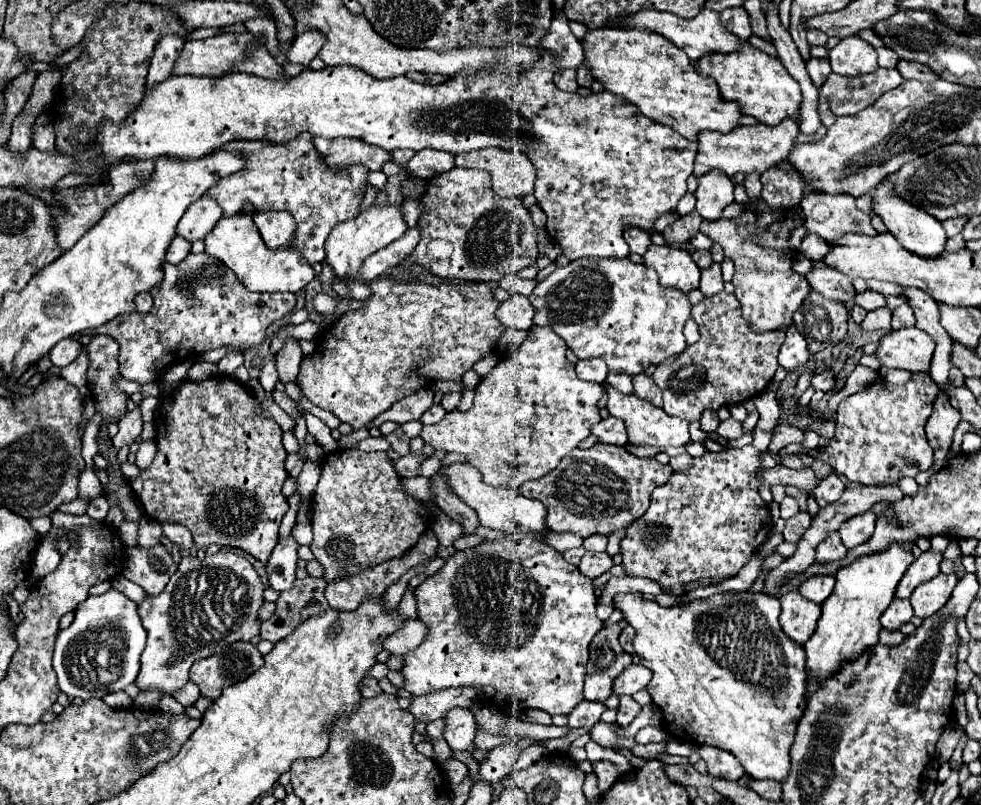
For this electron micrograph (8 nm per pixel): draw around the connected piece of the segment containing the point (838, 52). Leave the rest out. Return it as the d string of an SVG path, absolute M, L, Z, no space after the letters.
M847 36L831 48L829 62L833 72L841 76L861 76L879 68L875 48L859 36Z

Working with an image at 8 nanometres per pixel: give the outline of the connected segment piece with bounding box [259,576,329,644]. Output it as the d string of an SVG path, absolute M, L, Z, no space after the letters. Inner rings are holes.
M307 576L305 580L295 580L295 586L279 596L277 610L273 618L261 624L259 636L275 644L289 636L307 618L327 612L329 604L325 600L325 588L327 582L323 578Z

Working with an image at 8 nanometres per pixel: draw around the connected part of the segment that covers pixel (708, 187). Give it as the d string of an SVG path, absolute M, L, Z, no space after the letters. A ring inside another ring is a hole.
M711 170L697 178L699 188L695 192L697 198L697 212L705 220L717 220L721 218L721 212L727 204L733 202L733 182L729 176L723 176L719 170Z

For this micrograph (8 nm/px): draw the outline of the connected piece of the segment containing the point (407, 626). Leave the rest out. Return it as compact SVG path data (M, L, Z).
M407 620L397 632L381 640L381 648L391 654L405 654L417 648L423 638L425 638L425 624L421 624L419 620Z

